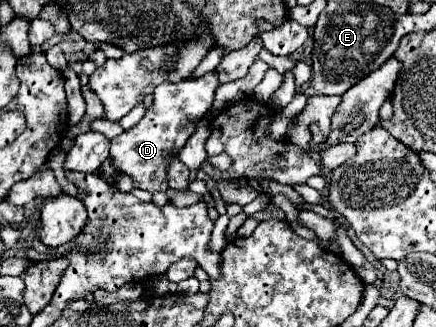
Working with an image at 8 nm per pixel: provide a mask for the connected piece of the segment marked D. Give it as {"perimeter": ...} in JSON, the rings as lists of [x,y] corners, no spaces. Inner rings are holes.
{"perimeter":[[[207,73],[201,79],[185,79],[185,83],[161,83],[155,89],[155,101],[147,109],[145,117],[131,129],[123,131],[111,141],[109,159],[117,173],[129,175],[137,189],[149,193],[167,191],[167,167],[171,157],[187,143],[195,133],[201,117],[211,109],[217,89],[217,73]]]}

